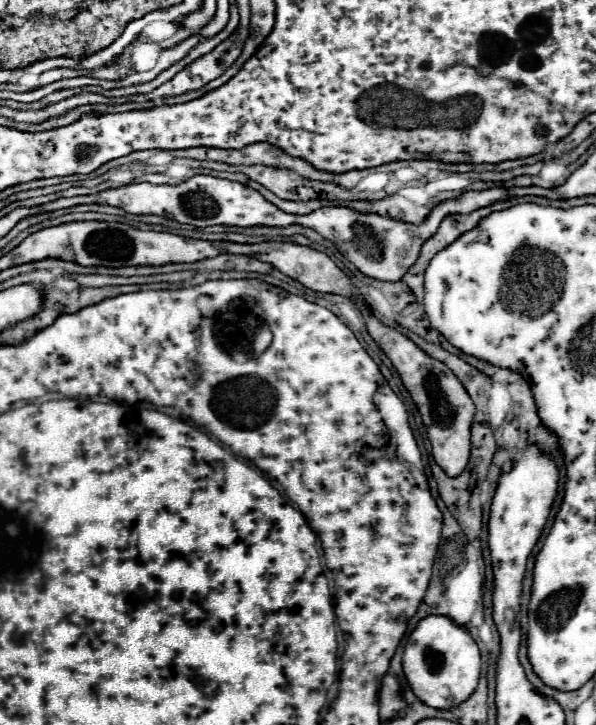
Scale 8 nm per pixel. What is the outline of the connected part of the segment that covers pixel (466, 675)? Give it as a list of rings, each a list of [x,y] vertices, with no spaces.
[[[428,615],[408,637],[402,667],[418,699],[436,709],[450,709],[474,693],[480,677],[480,649],[466,627],[446,615]]]

